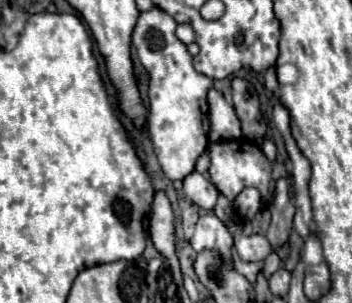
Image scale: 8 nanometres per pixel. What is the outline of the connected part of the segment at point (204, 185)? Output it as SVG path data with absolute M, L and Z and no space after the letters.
M197 171L183 179L183 191L195 205L199 205L205 211L213 211L219 199L217 187Z

